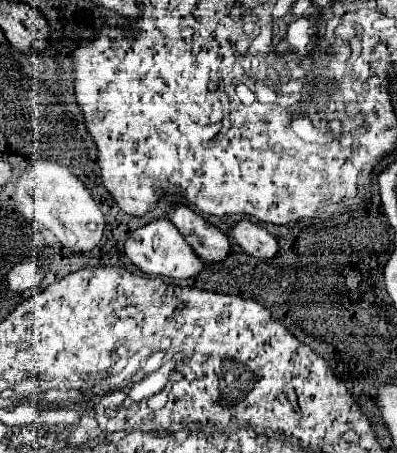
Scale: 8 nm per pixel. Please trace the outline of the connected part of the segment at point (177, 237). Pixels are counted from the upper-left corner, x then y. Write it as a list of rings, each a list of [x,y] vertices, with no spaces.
[[[165,218],[153,220],[151,224],[137,228],[125,244],[125,254],[137,268],[141,268],[149,276],[165,276],[165,278],[185,280],[185,278],[197,276],[203,270],[203,260],[183,240],[183,234]]]

